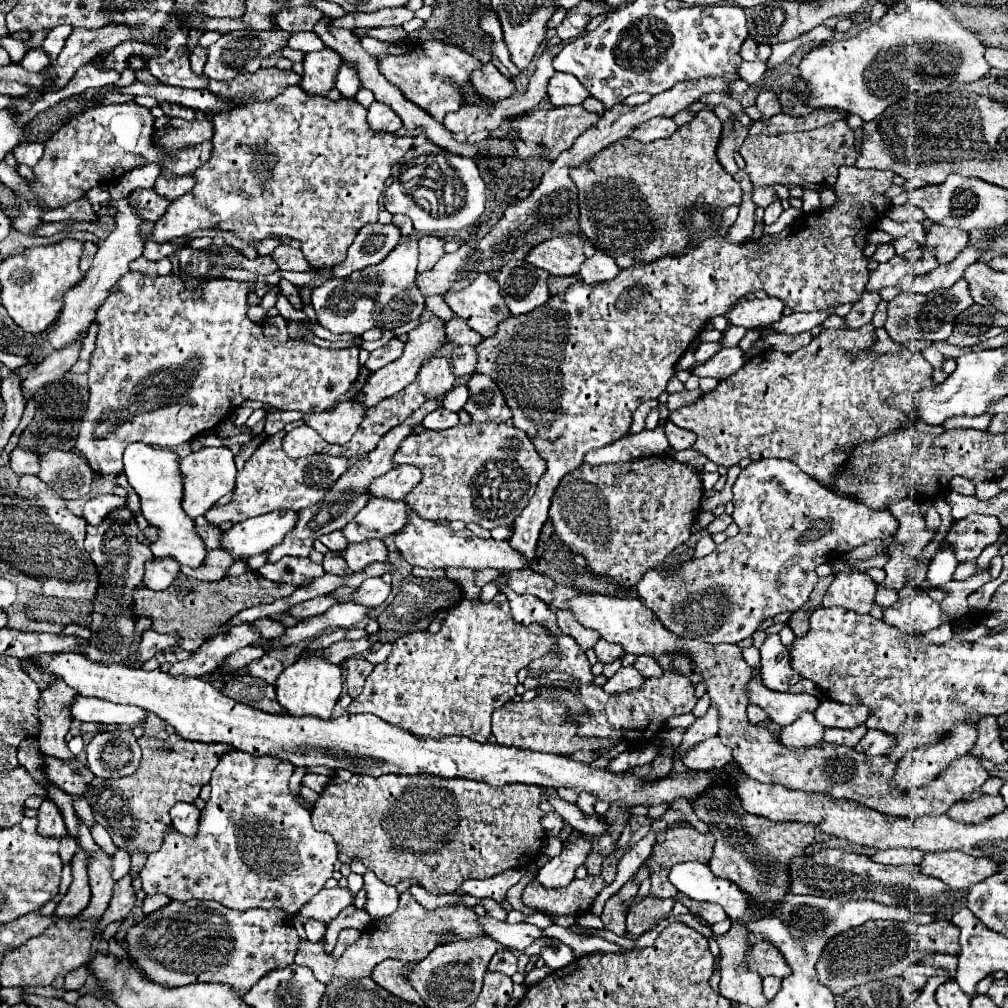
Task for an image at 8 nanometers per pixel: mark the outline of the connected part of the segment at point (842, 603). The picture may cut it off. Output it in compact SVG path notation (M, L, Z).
M838 573L824 595L824 607L842 607L856 613L870 613L876 583L866 573Z

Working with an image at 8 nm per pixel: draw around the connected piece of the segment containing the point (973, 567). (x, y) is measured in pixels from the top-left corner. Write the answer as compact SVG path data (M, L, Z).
M972 560L966 563L958 564L954 575L953 580L961 581L967 579L968 577L974 575L977 571L977 562L976 560Z

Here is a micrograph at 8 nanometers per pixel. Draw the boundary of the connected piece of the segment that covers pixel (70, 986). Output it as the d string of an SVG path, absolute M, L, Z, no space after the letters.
M82 965L80 969L76 969L76 971L70 971L70 973L66 975L66 981L64 981L63 987L67 991L79 990L80 987L84 985L86 977L88 977L88 965Z

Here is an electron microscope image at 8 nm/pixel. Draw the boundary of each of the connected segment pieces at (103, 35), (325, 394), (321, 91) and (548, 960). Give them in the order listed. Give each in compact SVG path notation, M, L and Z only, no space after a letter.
M108 23L108 27L100 27L100 31L88 31L84 27L74 29L66 39L62 53L46 69L40 71L44 83L48 83L44 93L66 87L76 69L86 65L102 49L114 49L128 39L132 39L132 29L124 27L124 23Z
M126 275L120 279L120 283L110 291L108 299L100 305L98 309L98 317L96 321L100 323L100 331L98 331L98 339L96 339L96 351L90 357L90 371L88 371L88 385L90 385L90 401L86 407L86 413L82 417L82 425L80 425L80 435L76 439L74 449L86 457L88 465L92 467L92 471L100 473L100 475L118 475L122 473L122 453L126 449L128 443L132 441L142 441L148 445L158 445L158 447L178 447L186 441L192 441L198 433L204 431L212 431L222 419L226 419L232 409L240 407L244 401L248 399L256 399L262 401L274 409L298 409L302 413L322 413L326 409L330 409L340 397L344 397L348 393L348 389L352 387L354 379L358 377L360 371L360 363L358 363L358 347L346 347L346 349L320 349L316 345L308 345L308 343L296 343L292 339L288 339L286 343L270 343L264 339L262 335L262 325L260 323L252 323L246 317L248 305L246 305L246 297L252 291L252 283L240 283L240 281L232 281L232 279L214 279L208 281L200 291L186 291L182 281L174 275L168 277L142 277L142 275Z
M330 47L304 55L304 75L300 87L310 95L326 95L334 87L336 69L342 65L340 55Z
M556 941L554 947L546 947L546 949L540 953L540 957L542 957L544 963L546 963L548 967L552 967L552 969L562 969L562 967L570 965L570 963L576 959L574 951L572 951L568 945L560 943L560 941Z

